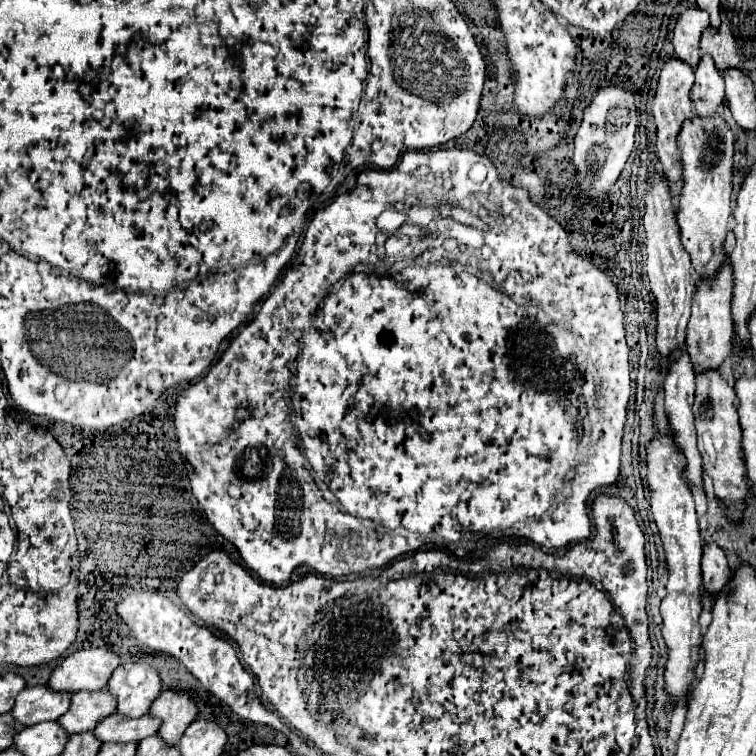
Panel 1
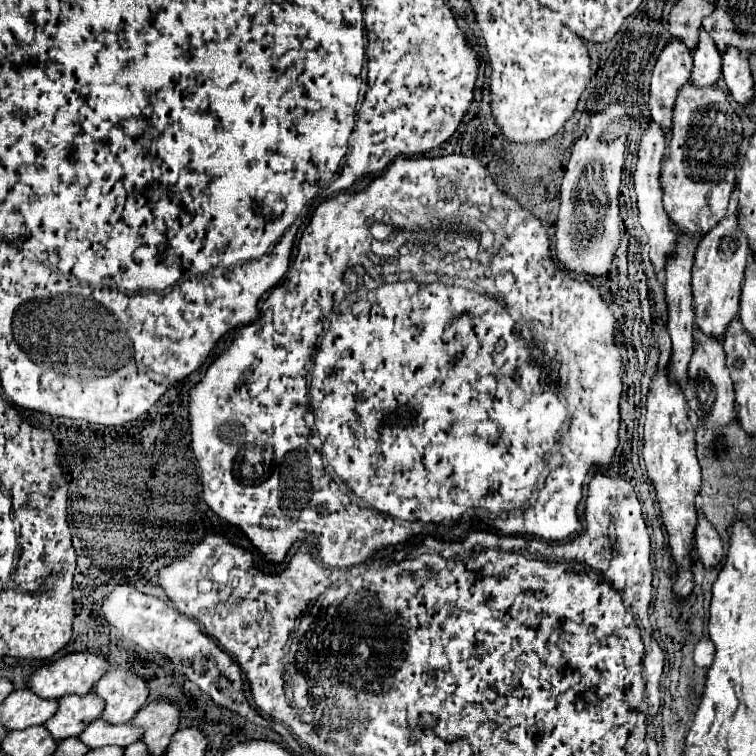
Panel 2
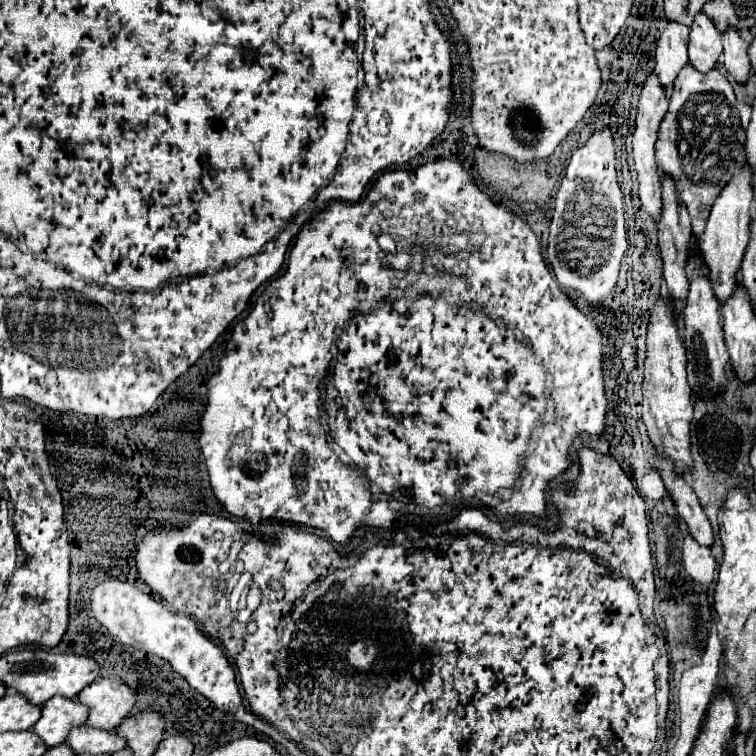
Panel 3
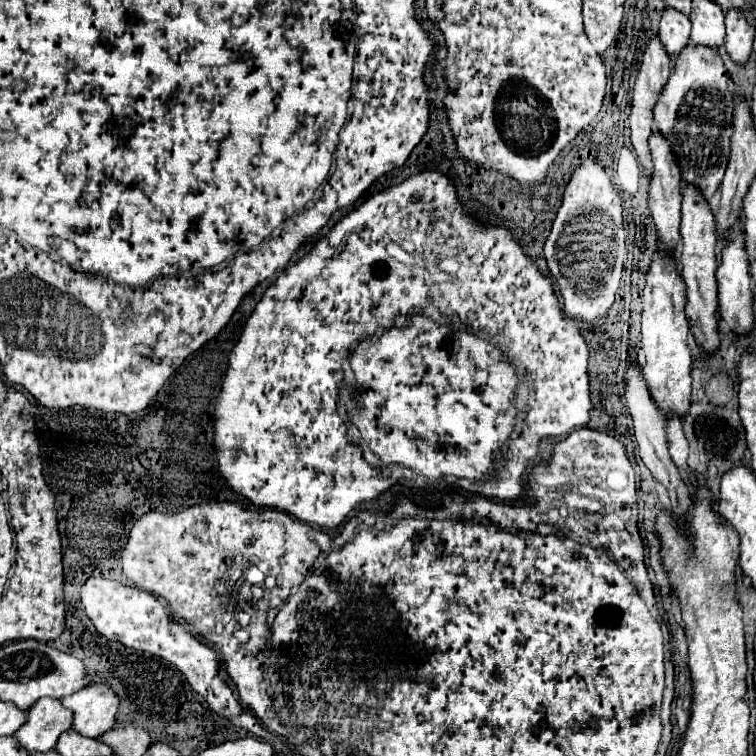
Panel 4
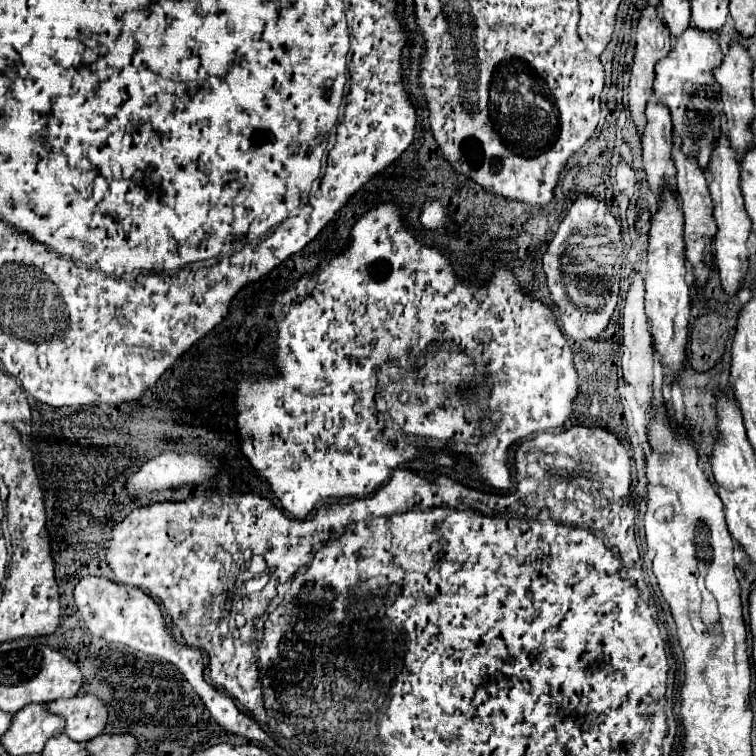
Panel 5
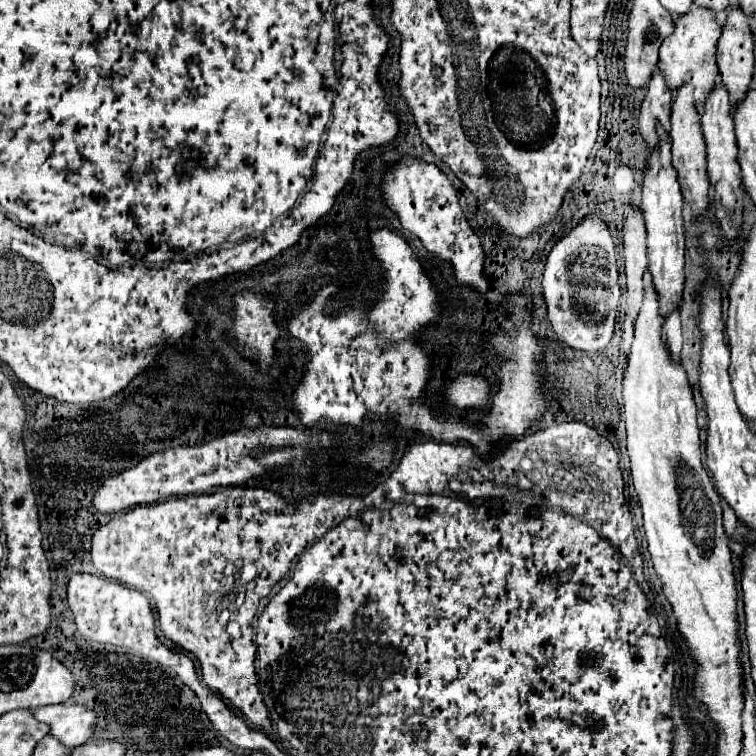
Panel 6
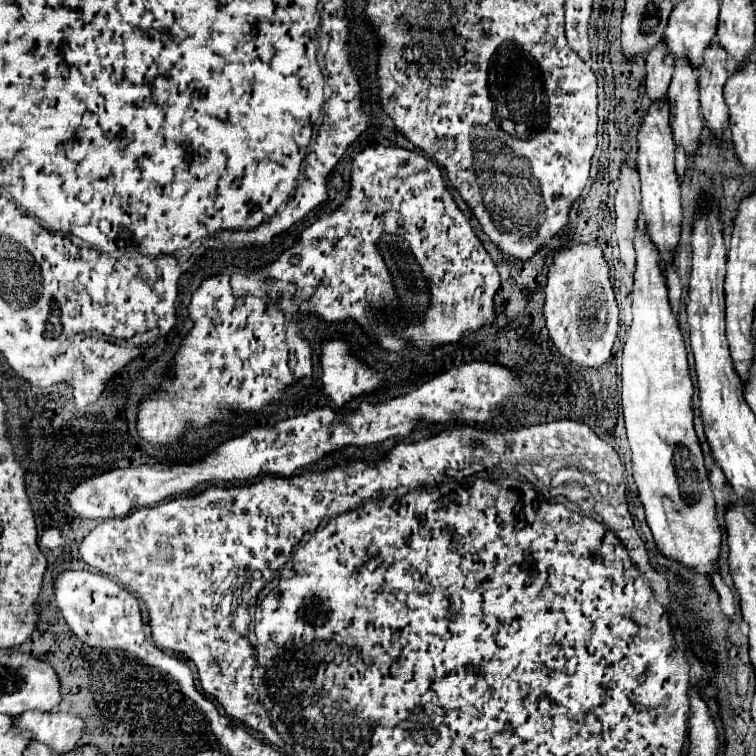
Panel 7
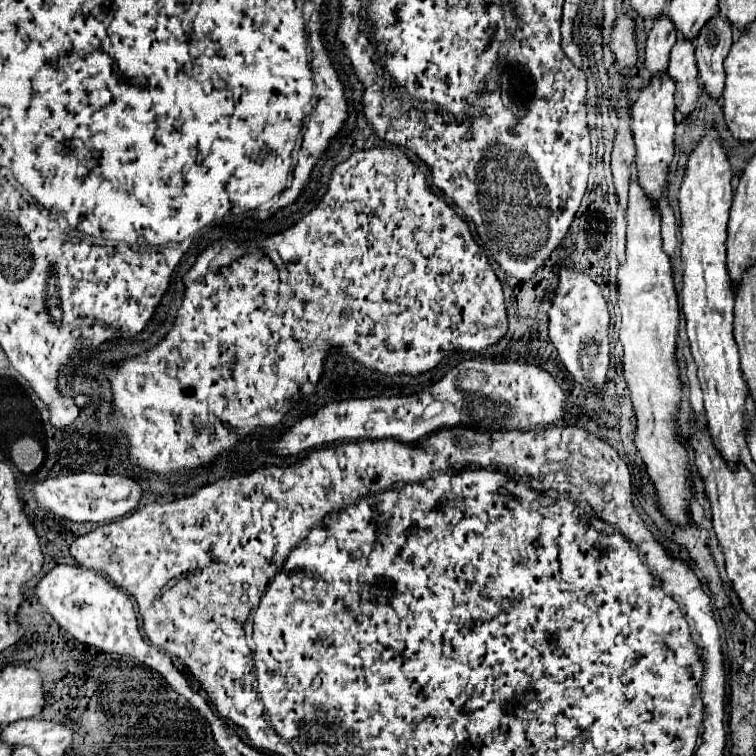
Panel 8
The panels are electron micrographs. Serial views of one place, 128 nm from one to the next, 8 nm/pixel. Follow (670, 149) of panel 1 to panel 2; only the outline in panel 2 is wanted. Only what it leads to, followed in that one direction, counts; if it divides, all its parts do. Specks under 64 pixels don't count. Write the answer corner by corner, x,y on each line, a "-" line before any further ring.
672,40
658,56
650,86
652,120
662,128
664,136
672,128
674,102
682,86
690,82
690,70
692,70
692,52
686,50
682,42

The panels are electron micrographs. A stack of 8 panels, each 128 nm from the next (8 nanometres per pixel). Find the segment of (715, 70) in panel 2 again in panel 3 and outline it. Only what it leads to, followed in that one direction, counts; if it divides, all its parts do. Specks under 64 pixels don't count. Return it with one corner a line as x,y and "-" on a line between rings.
702,12
696,14
690,30
690,44
688,44
690,64
698,72
706,74
716,68
720,52
722,52
722,34
716,30
710,18
706,18

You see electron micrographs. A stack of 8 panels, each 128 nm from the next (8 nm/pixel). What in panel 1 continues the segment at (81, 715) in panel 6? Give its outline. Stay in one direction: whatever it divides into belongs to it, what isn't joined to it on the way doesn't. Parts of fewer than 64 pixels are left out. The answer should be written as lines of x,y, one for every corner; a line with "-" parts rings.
144,662
120,664
110,682
108,690
118,698
118,712
130,718
140,718
148,714
152,700
158,698
162,690
160,674

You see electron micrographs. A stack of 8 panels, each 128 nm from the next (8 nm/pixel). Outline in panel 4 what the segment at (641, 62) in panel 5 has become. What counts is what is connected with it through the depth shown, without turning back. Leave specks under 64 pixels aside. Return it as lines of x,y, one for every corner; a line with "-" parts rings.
654,38
644,54
644,62
640,68
640,74
636,78
634,84
634,98
632,98
632,112
630,112
630,140
632,140
632,148
638,156
638,160
642,162
642,166
646,168
648,174
652,174
652,156
650,156
650,148
648,148
648,138
654,132
654,122
652,122
652,110
654,104
658,102
658,96
662,94
662,88
666,86
666,80
670,76
670,58
666,54
666,50
662,48
660,40

